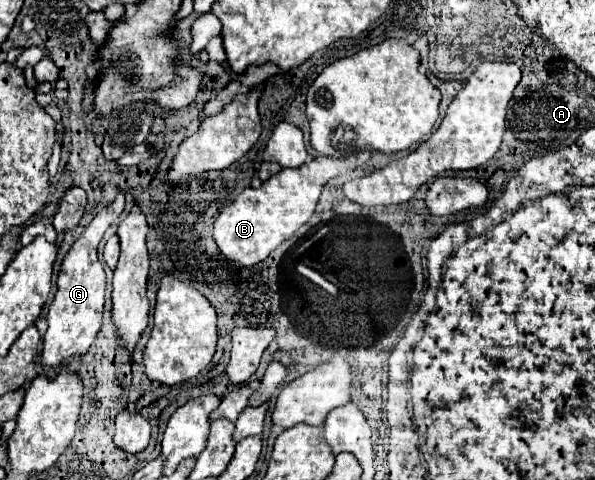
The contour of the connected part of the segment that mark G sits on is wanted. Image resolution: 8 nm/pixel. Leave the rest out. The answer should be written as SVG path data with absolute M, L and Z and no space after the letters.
M119 194L115 202L103 208L91 224L83 230L83 234L75 240L61 262L61 270L57 276L57 294L47 312L47 332L43 336L43 352L41 362L47 368L57 368L71 360L73 356L83 356L93 344L97 332L103 322L103 304L105 304L105 272L97 258L97 246L105 234L105 230L115 222L115 218L123 212L125 196Z

